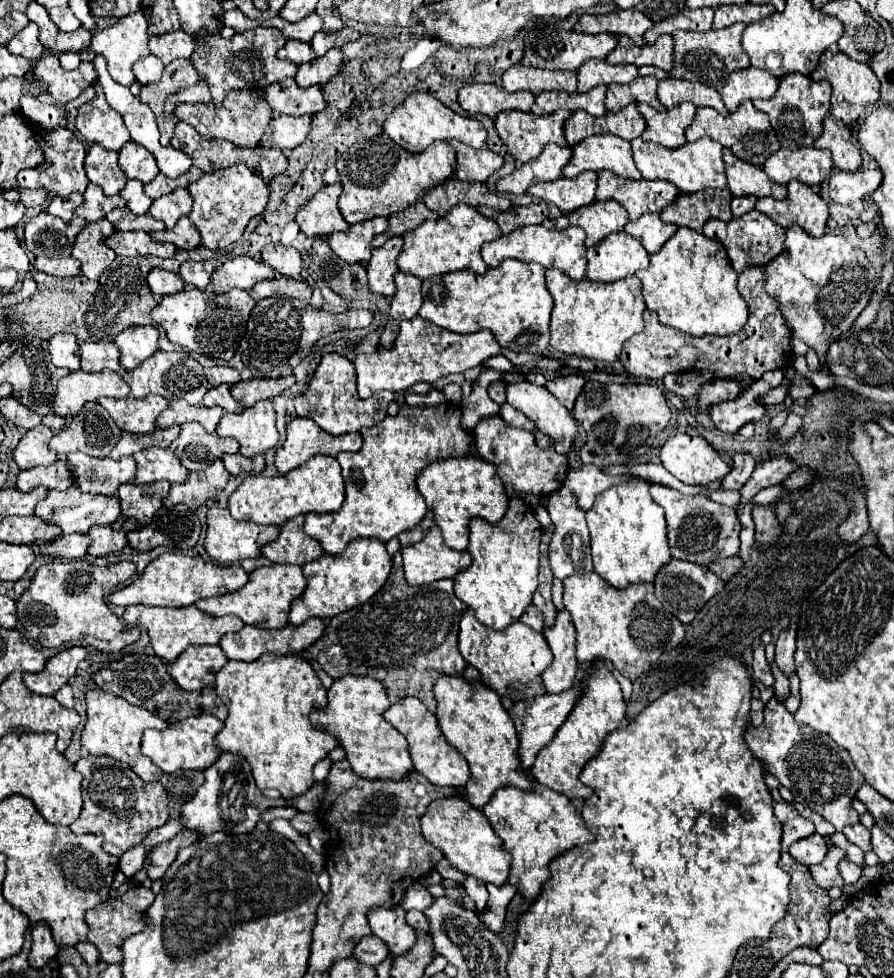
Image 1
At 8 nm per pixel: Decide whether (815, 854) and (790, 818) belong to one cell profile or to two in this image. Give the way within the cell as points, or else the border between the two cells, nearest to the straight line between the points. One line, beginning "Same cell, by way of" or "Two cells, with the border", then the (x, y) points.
Two cells, with the border (788, 852), (791, 844), (816, 833)

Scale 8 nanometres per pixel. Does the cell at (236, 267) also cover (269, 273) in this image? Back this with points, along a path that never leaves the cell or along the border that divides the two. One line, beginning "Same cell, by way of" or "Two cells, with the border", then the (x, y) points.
Same cell, by way of (237, 268)

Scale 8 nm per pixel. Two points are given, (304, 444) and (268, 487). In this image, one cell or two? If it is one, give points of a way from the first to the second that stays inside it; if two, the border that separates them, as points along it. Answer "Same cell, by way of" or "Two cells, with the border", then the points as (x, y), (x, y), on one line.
Two cells, with the border (279, 475), (287, 475), (289, 472), (294, 471), (295, 468), (301, 466), (301, 464), (307, 463), (307, 460), (310, 460), (313, 456), (330, 456)

